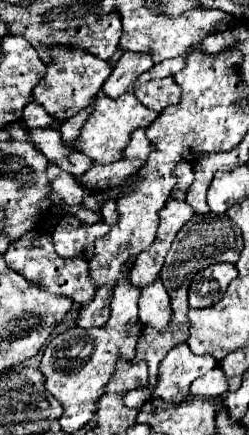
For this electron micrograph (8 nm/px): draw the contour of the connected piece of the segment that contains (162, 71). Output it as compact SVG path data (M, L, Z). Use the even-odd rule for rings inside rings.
M180 55L180 57L174 57L174 59L166 59L166 61L162 61L162 63L158 63L158 65L154 65L150 71L146 71L144 75L140 75L136 81L148 81L148 79L162 79L162 77L170 77L170 75L174 75L174 73L178 73L178 71L182 71L184 69L184 59L186 59L186 55Z

